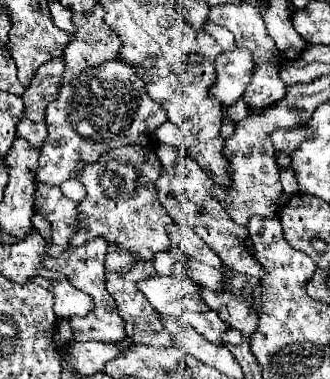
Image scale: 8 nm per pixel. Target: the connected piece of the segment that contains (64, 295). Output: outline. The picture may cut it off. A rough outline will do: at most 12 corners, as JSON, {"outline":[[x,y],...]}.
{"outline":[[31,278],[55,296],[57,318],[93,312],[93,298],[69,280]]}

